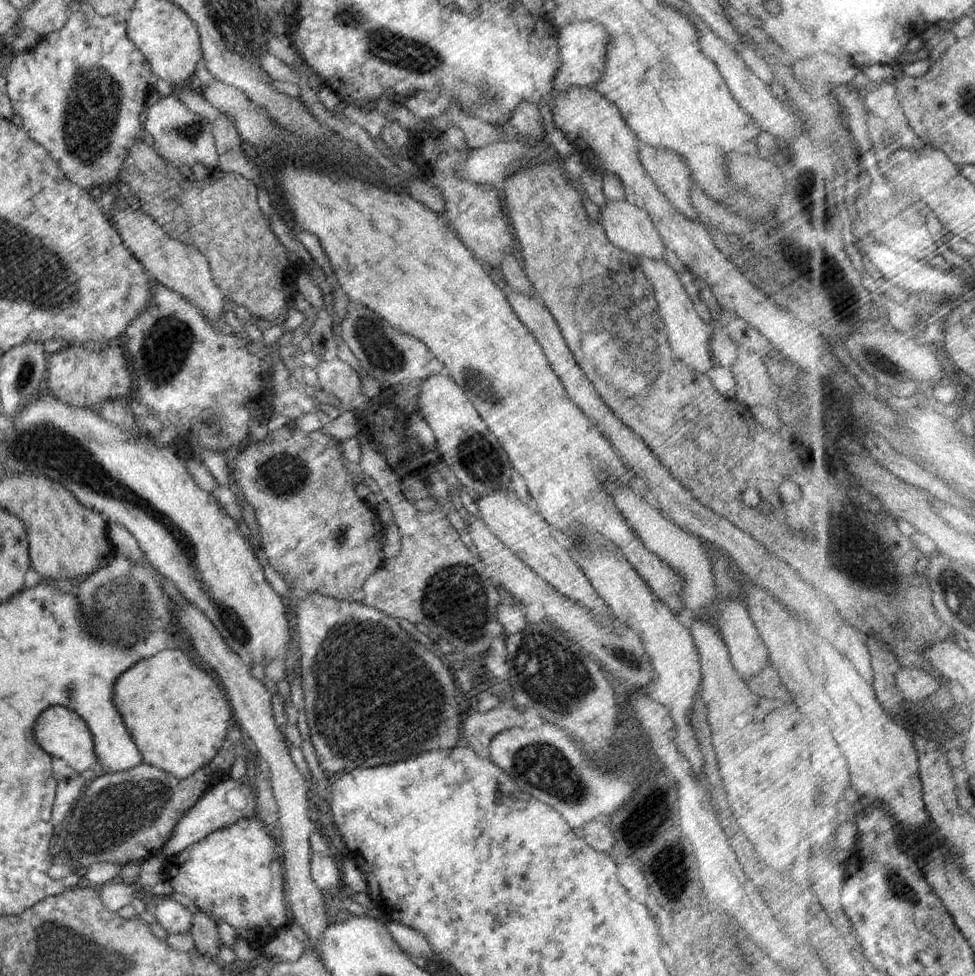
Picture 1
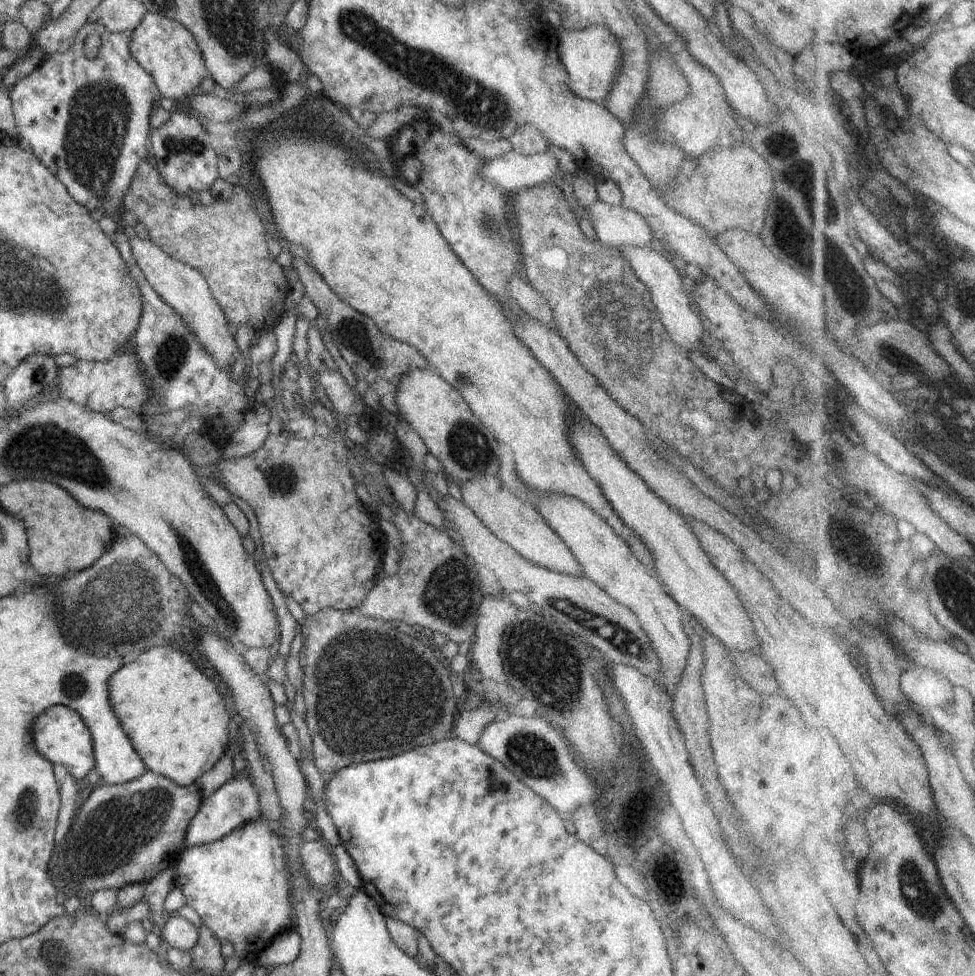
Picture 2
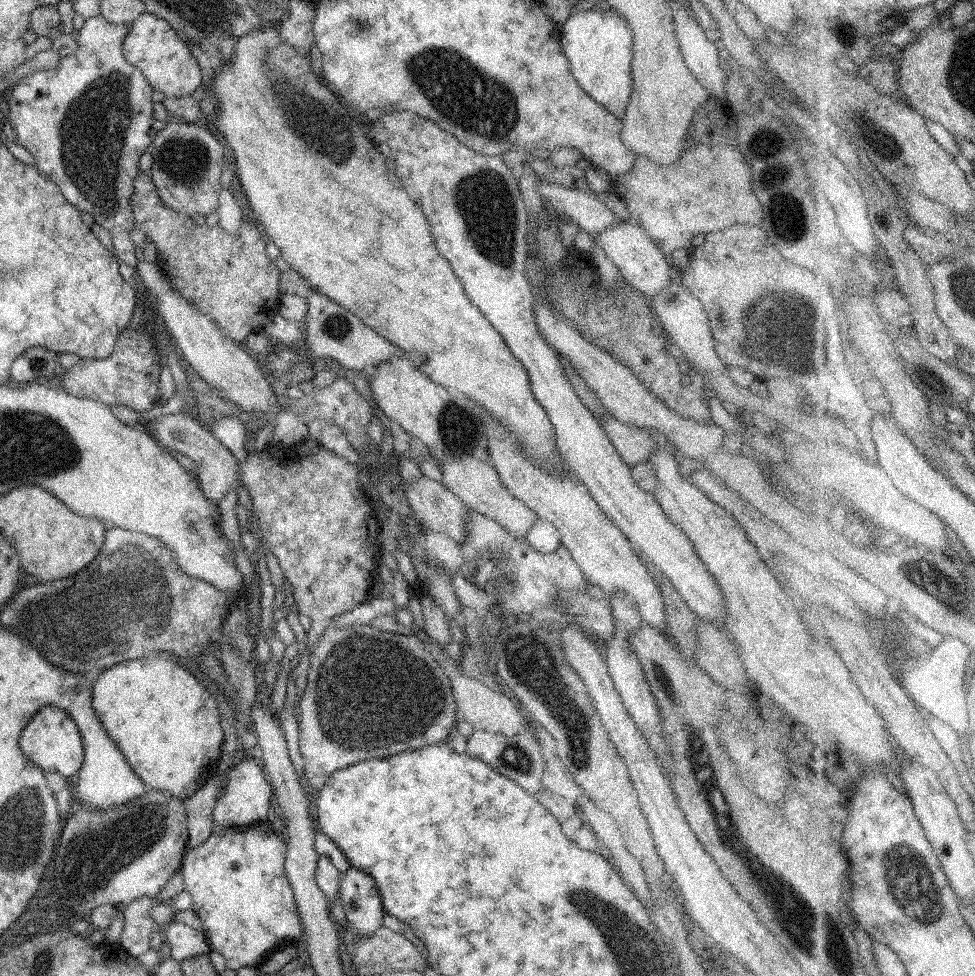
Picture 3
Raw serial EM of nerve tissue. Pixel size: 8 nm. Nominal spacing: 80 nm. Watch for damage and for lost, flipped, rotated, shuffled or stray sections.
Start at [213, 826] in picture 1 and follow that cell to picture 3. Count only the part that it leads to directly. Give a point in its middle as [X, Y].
[247, 795]

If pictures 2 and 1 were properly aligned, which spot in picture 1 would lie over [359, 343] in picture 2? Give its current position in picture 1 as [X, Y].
[367, 340]

